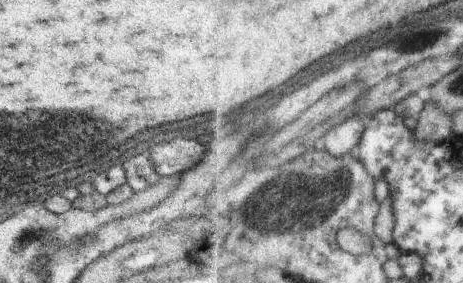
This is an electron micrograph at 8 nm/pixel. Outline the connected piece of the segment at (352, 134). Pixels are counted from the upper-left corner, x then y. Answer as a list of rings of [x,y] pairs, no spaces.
[[[349,118],[345,123],[339,124],[333,132],[329,132],[321,148],[329,151],[334,157],[352,154],[359,159],[360,142],[366,130],[363,124],[359,124],[359,119]]]

